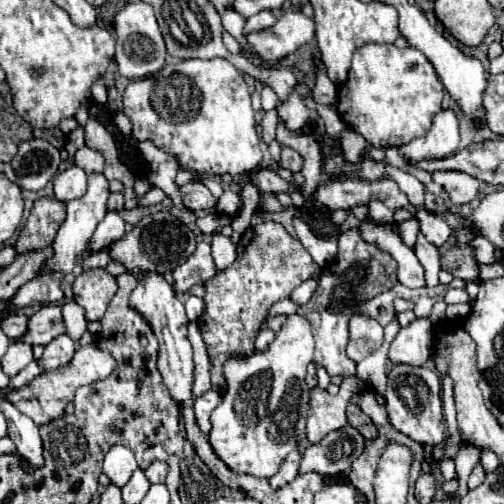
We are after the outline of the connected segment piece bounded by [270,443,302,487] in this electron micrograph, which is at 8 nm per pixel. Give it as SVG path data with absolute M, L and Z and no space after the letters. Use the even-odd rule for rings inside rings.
M296 443L294 451L286 457L284 465L280 467L280 471L270 479L270 485L272 487L282 487L286 483L290 483L296 475L298 475L298 469L300 469L300 461L302 461L302 451L300 451L300 445Z

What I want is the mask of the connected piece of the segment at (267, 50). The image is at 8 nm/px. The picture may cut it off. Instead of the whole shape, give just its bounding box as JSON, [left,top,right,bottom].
[246,11,316,63]

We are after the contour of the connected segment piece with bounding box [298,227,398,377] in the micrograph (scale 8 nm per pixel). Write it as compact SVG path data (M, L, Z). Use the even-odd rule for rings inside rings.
M358 227L348 229L338 237L338 255L334 263L322 269L314 295L298 311L310 321L314 331L316 339L314 363L326 367L328 375L340 375L340 377L356 375L356 363L346 357L350 317L358 315L358 305L362 305L362 301L370 301L370 297L376 297L378 293L390 289L398 281L396 271L398 263L394 261L394 257L390 257L390 253L378 249L376 245L366 243Z

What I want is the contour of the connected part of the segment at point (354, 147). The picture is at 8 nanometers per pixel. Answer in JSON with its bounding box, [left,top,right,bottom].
[340,129,370,161]

